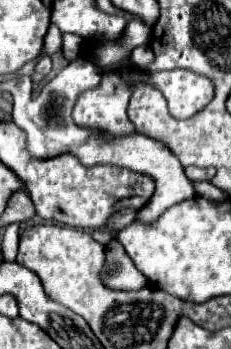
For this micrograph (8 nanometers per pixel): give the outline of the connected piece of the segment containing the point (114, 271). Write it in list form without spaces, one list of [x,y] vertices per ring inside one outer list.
[[[110,242],[106,244],[106,264],[100,270],[100,280],[104,286],[112,290],[132,292],[148,285],[147,278],[140,274],[126,252],[122,252],[122,244]]]

